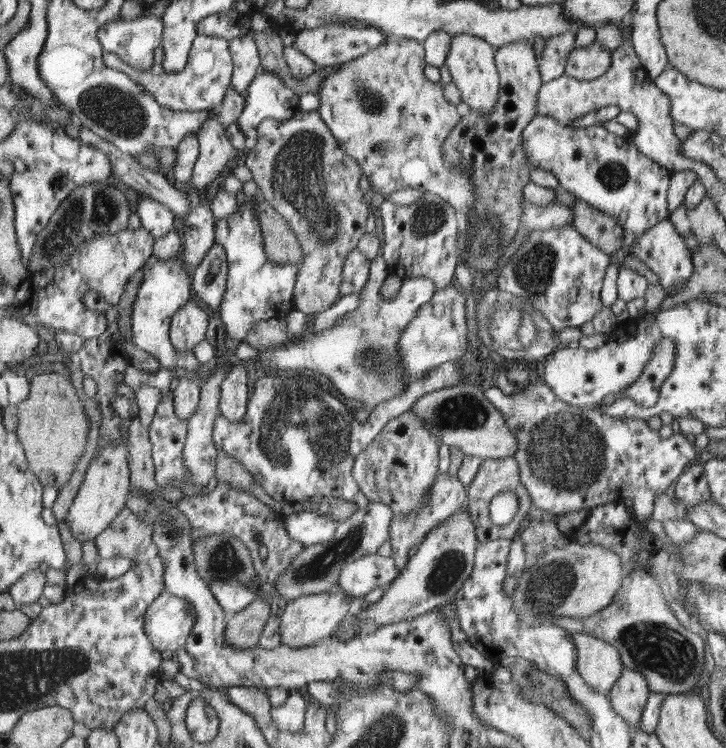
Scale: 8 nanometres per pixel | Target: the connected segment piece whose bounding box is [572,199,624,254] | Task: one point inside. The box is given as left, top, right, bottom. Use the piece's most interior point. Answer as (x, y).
(601, 229)

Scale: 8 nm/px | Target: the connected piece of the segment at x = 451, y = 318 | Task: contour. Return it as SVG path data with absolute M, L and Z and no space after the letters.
M457 283L450 284L444 289L437 289L434 296L402 330L398 353L401 354L404 377L408 382L422 379L432 369L445 365L448 360L459 360L468 350L468 324L466 324L466 296L458 292Z

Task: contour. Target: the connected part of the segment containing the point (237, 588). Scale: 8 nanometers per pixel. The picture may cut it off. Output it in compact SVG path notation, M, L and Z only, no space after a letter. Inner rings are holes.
M218 579L209 582L208 586L218 605L230 612L240 612L258 598L255 587L240 582L232 583Z

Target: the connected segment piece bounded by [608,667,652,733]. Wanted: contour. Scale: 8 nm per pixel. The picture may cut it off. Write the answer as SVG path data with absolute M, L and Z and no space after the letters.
M625 668L622 670L622 677L613 686L613 690L608 698L612 698L611 706L618 715L625 718L630 728L630 732L638 730L638 722L641 722L642 714L652 695L649 690L648 680L645 675L638 671Z

